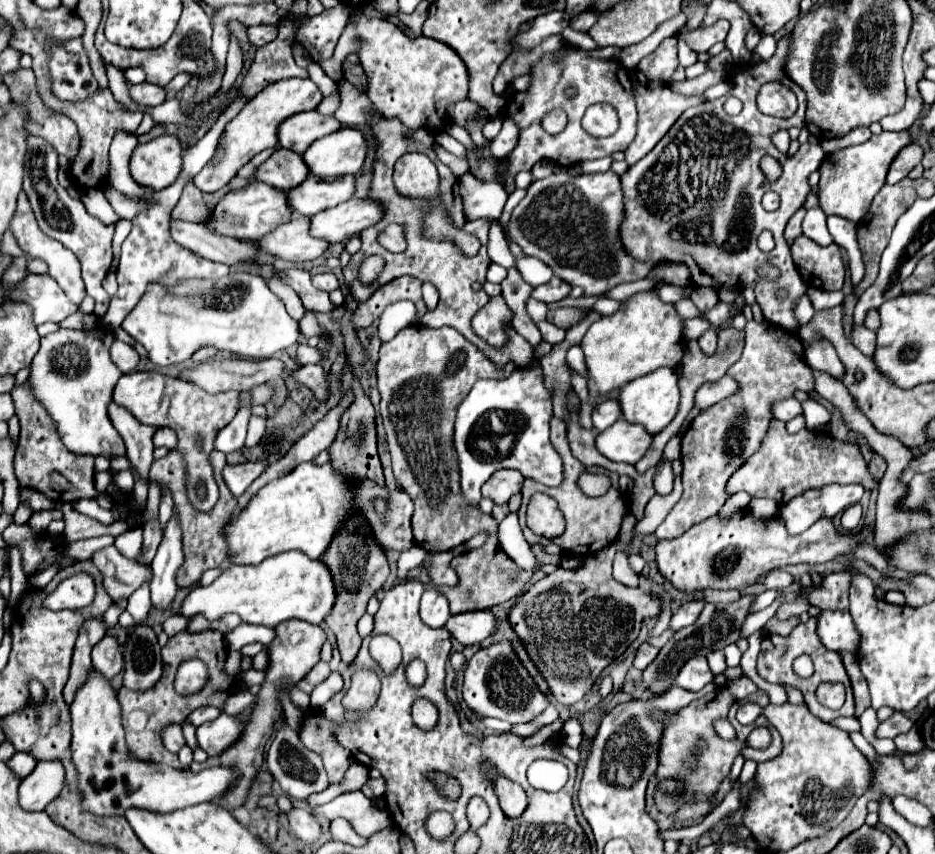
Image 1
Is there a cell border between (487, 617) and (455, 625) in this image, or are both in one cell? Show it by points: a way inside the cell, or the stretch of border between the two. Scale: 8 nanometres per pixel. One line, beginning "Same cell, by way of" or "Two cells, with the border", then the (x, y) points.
Same cell, by way of (471, 633)

